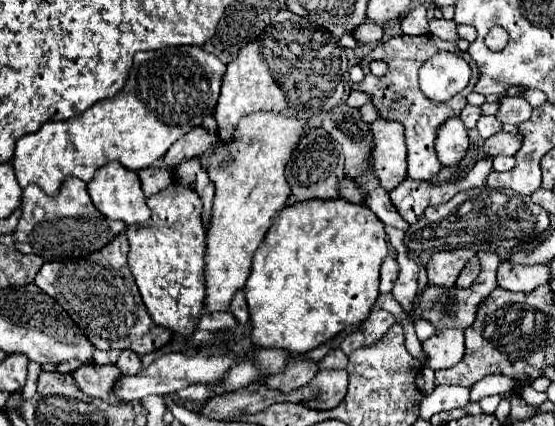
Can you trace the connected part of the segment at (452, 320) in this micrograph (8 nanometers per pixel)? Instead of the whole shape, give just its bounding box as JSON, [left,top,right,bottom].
[406,251,500,329]

